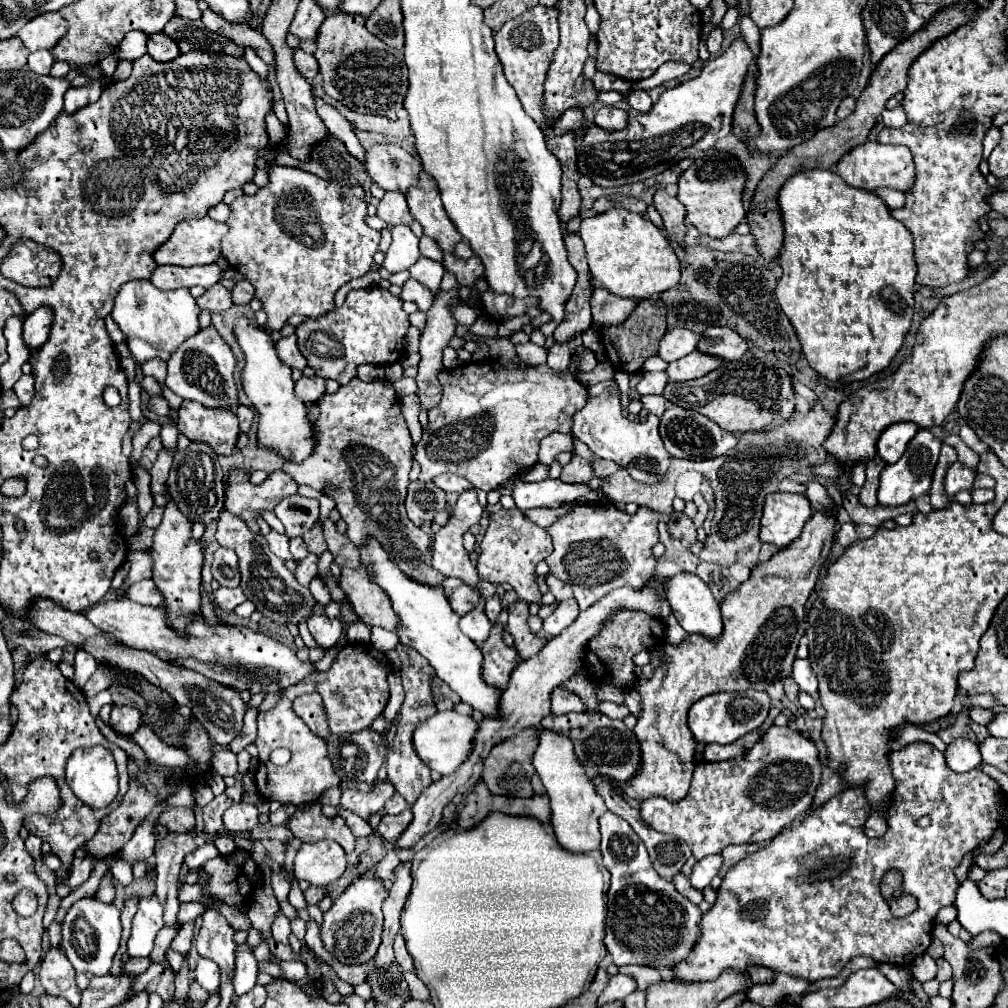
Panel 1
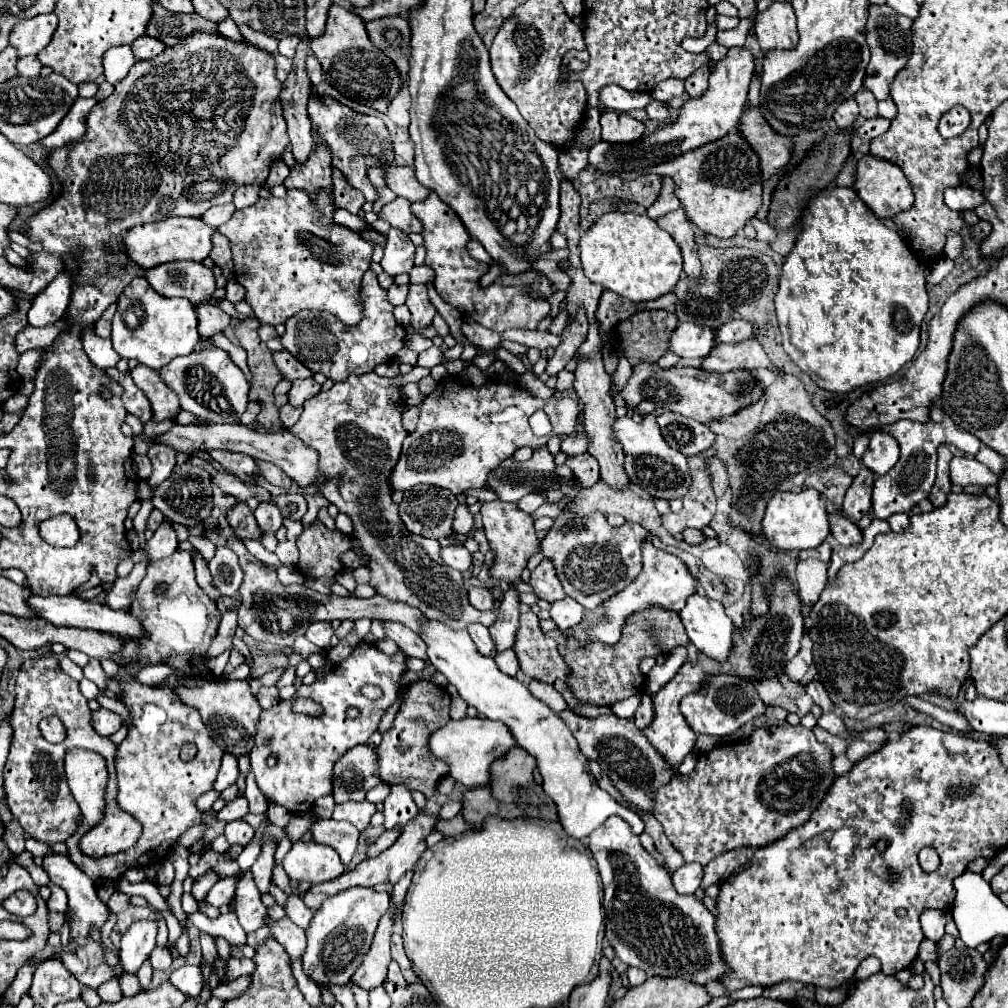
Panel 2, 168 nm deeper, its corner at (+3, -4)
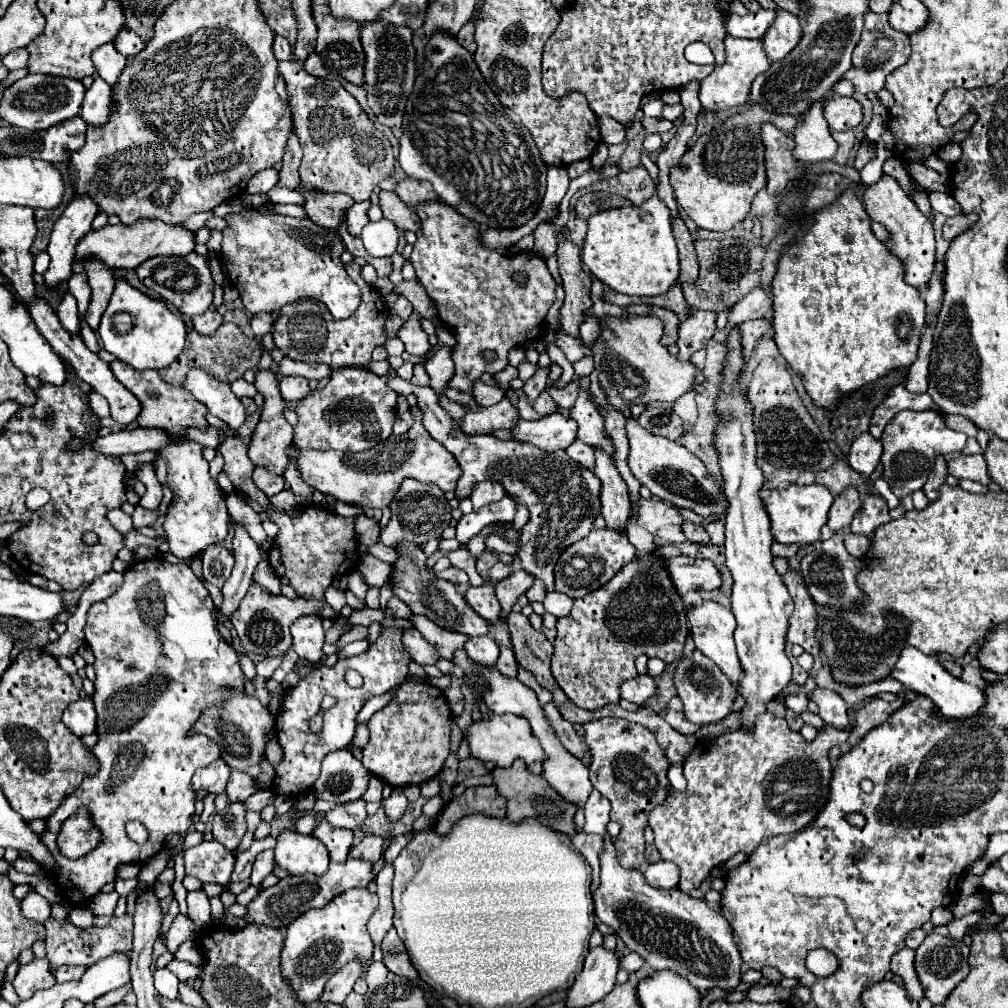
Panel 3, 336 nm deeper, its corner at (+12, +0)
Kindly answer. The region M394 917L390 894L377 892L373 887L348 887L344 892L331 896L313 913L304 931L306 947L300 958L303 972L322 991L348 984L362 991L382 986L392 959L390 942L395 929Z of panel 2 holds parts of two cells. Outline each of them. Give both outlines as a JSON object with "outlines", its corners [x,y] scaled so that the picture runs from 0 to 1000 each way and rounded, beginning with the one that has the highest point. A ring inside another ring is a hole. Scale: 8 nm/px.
{"outlines":[[[[345,880],[341,885],[328,889],[311,906],[303,922],[304,939],[300,943],[300,959],[319,983],[345,977],[355,957],[366,944],[378,910],[388,902],[387,887],[374,885],[370,880]]],[[[390,900],[378,910],[366,944],[363,944],[362,951],[348,968],[347,977],[356,979],[359,983],[369,983],[383,974],[386,955],[389,951],[387,935],[392,922],[391,910],[392,901]]]]}

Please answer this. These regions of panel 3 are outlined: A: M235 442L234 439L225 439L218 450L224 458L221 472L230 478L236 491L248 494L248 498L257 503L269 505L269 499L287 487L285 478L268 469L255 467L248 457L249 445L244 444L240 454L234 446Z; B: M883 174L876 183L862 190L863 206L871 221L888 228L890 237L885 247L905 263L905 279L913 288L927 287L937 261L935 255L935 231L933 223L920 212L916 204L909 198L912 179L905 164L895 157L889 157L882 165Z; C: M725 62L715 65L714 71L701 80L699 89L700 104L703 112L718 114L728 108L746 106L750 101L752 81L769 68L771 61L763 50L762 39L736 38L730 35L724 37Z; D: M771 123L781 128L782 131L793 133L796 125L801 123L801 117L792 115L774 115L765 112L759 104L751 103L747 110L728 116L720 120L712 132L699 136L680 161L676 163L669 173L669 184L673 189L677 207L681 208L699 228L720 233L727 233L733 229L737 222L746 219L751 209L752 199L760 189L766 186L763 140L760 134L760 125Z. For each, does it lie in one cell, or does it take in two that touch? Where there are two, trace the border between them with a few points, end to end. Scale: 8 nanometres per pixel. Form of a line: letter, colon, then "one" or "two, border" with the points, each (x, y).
A: two, border (255, 467), (251, 480), (269, 498)
B: two, border (883, 173), (889, 174), (908, 193)
C: one
D: one

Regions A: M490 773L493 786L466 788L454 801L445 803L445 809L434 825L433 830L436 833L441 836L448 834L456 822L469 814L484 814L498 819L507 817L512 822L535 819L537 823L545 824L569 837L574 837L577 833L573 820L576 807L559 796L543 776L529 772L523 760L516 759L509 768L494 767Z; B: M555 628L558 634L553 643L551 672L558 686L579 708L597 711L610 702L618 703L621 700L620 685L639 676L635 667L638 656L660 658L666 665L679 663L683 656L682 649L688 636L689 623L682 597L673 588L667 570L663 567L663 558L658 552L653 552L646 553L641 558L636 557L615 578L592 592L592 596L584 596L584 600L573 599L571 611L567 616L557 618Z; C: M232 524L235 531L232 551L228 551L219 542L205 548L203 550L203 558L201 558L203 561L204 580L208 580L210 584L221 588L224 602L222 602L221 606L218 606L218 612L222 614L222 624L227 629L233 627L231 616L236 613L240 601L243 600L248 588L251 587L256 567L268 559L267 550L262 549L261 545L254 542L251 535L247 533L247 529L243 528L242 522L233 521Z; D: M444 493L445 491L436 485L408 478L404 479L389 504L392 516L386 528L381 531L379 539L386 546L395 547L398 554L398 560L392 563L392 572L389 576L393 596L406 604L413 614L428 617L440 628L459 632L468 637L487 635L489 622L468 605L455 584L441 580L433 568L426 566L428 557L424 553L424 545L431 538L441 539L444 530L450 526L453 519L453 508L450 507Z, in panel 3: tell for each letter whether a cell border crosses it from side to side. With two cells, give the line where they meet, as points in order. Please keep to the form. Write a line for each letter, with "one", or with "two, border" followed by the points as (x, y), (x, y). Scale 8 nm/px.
A: two, border (492, 786), (505, 799), (507, 816)
B: one
C: two, border (231, 552), (234, 561), (230, 574), (221, 585), (221, 588)
D: two, border (423, 545), (421, 543), (406, 542), (394, 546)

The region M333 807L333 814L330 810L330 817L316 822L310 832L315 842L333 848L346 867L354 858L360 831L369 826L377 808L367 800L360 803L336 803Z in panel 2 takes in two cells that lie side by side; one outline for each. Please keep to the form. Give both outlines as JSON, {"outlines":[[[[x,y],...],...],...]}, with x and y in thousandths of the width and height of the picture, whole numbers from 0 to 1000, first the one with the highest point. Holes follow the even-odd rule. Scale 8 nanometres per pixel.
{"outlines":[[[[364,794],[357,797],[333,797],[330,798],[330,801],[332,801],[330,808],[328,808],[327,804],[329,813],[347,815],[347,817],[351,817],[351,820],[357,824],[362,823],[366,819],[368,811],[374,805],[372,798]]],[[[328,811],[318,813],[308,822],[310,831],[315,837],[328,840],[336,848],[341,860],[346,859],[352,847],[357,823],[344,814],[329,813]]]]}

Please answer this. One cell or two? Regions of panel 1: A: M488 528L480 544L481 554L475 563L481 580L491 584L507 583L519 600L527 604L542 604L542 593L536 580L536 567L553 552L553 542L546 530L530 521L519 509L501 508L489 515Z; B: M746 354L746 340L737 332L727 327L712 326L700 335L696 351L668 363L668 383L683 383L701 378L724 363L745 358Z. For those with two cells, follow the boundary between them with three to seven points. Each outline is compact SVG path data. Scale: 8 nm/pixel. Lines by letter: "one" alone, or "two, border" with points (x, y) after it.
A: one
B: two, border (696, 351), (713, 355), (725, 362)

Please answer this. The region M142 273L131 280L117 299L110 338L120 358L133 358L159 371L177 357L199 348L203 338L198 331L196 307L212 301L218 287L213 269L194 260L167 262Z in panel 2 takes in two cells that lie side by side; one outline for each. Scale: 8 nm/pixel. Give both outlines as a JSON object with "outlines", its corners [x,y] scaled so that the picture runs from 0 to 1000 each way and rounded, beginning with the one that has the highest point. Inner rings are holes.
{"outlines":[[[[175,258],[152,264],[141,270],[150,286],[160,294],[180,295],[191,305],[211,298],[216,286],[211,267],[192,258]]],[[[142,272],[134,274],[116,297],[109,335],[119,355],[132,355],[156,368],[176,354],[192,349],[201,336],[196,328],[194,305],[180,295],[166,296],[156,292]]]]}

